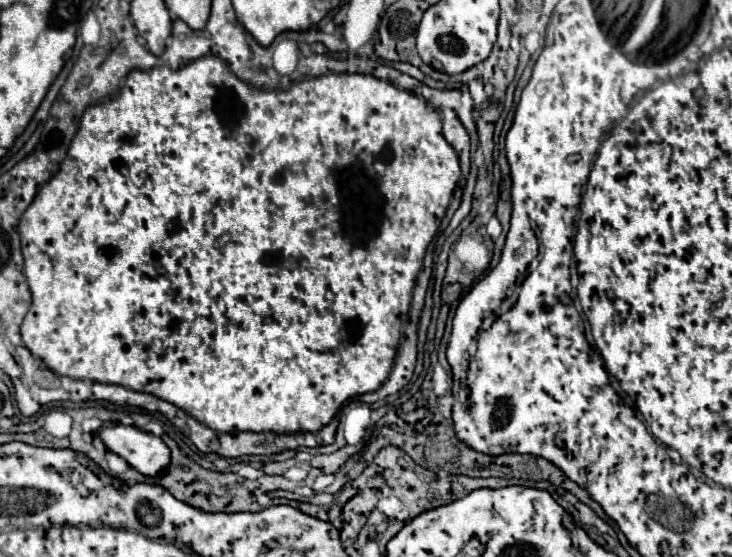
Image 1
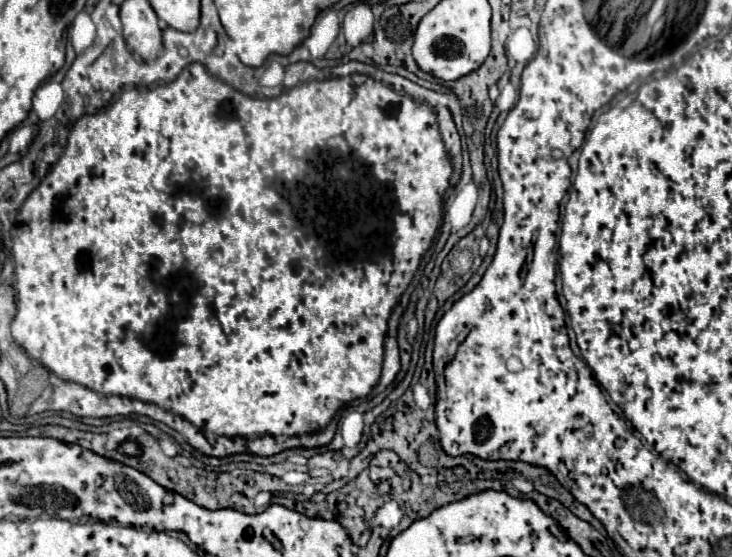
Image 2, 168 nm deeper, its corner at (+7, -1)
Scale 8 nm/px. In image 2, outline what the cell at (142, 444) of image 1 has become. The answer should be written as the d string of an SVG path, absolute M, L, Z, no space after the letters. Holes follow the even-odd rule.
M125 440L125 442L121 442L121 444L119 444L119 450L121 450L125 456L135 456L135 458L139 458L139 456L143 454L141 446L139 446L135 440Z

